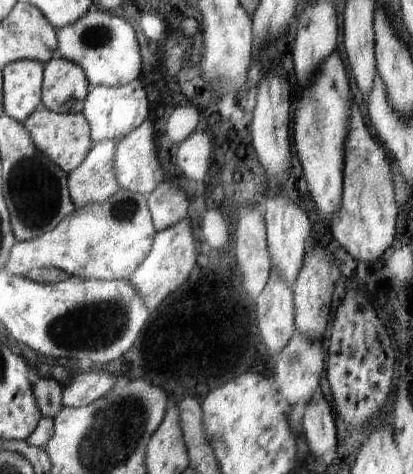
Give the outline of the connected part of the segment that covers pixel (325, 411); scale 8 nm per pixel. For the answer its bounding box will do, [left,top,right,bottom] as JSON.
[304,389,336,458]

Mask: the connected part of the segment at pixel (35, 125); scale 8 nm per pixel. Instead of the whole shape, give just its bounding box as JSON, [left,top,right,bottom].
[23,105,93,174]

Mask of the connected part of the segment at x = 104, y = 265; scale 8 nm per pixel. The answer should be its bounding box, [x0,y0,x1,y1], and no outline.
[6,189,157,280]

